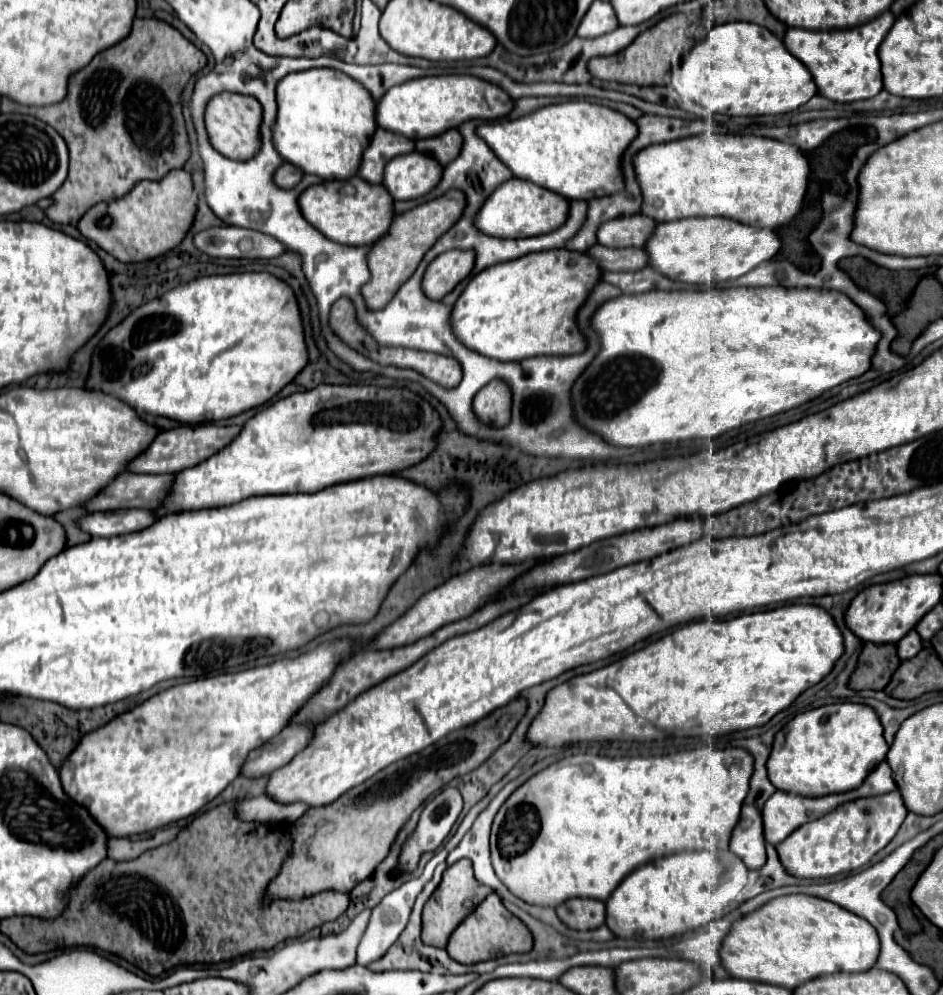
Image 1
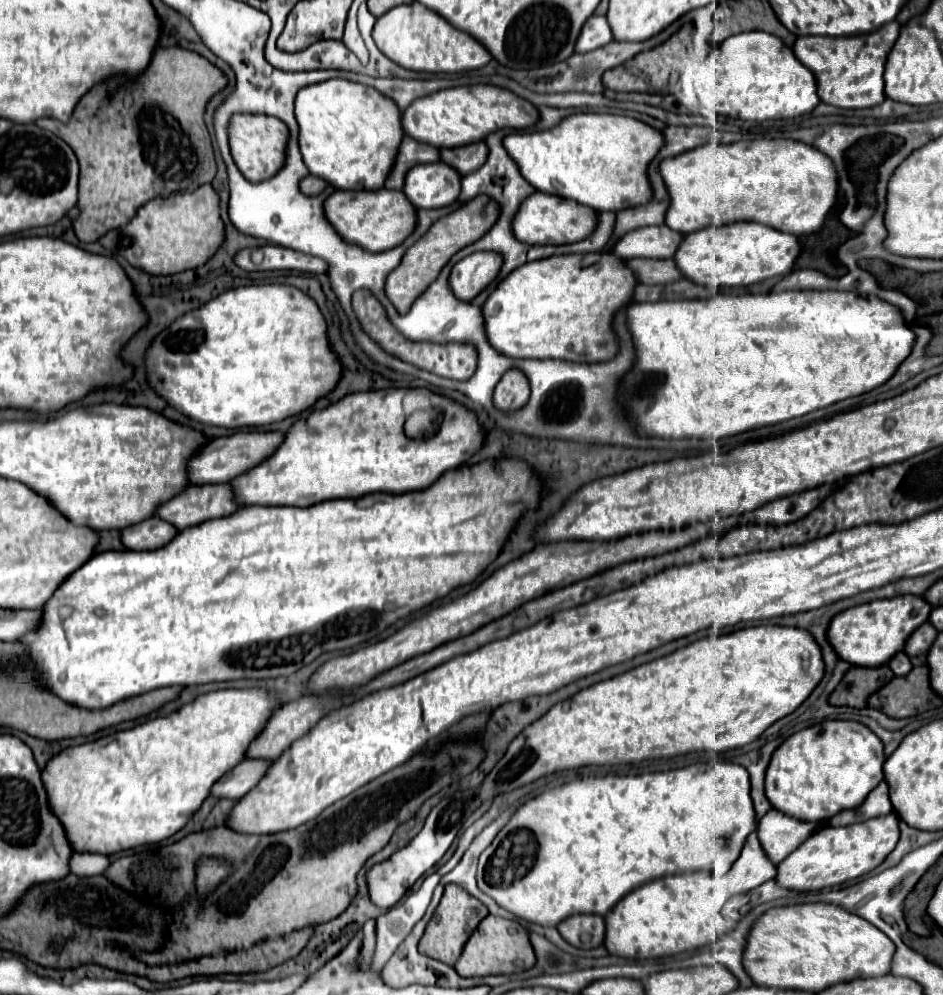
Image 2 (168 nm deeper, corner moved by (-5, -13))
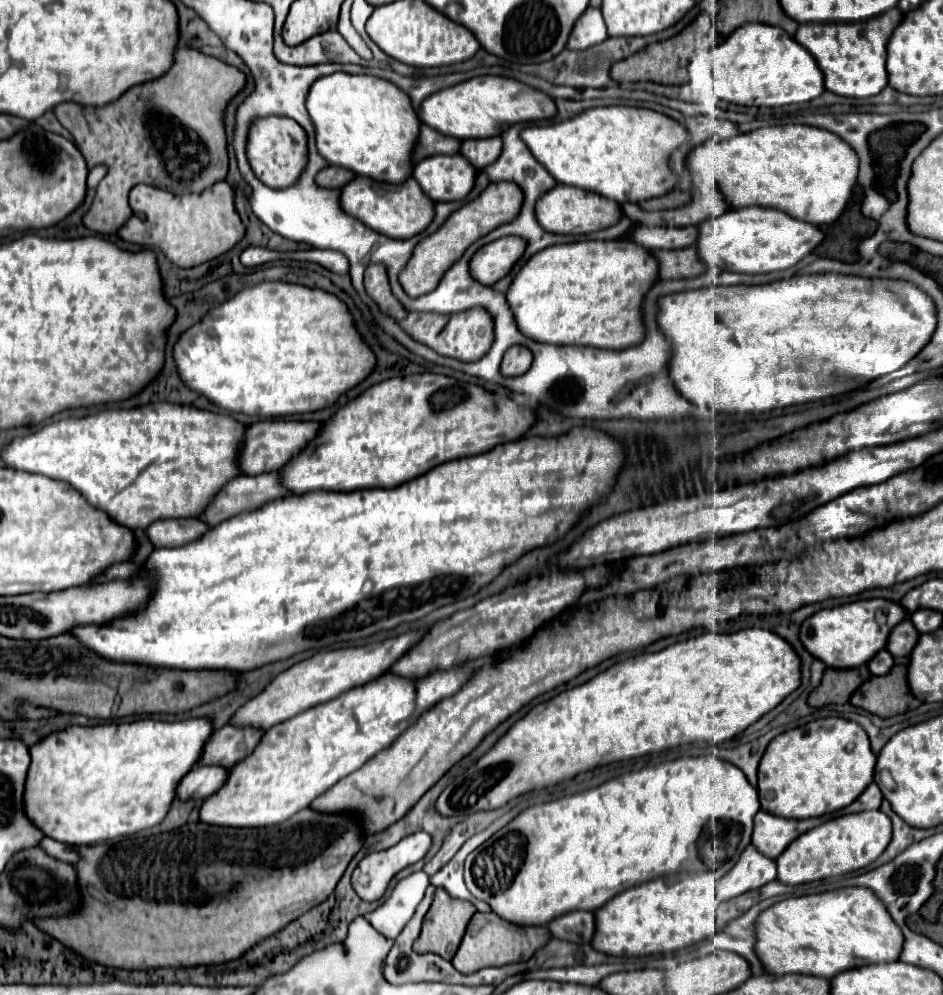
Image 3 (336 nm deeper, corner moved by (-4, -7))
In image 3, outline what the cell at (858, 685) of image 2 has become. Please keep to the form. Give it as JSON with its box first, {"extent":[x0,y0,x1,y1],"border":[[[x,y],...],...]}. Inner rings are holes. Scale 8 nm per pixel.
{"extent":[808,668,864,708],"border":[[[826,668],[822,682],[810,692],[808,704],[814,708],[826,704],[846,704],[850,694],[864,682],[864,674],[858,668],[834,670]]]}

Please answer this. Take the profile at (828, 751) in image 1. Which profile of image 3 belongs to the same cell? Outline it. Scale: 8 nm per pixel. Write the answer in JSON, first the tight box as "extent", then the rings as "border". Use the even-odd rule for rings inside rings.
{"extent":[758,718,876,818],"border":[[[818,718],[806,726],[798,726],[776,736],[768,744],[758,766],[760,808],[782,818],[814,818],[832,814],[852,804],[864,792],[866,784],[874,778],[874,766],[876,756],[870,750],[868,736],[856,722],[844,718]]]}

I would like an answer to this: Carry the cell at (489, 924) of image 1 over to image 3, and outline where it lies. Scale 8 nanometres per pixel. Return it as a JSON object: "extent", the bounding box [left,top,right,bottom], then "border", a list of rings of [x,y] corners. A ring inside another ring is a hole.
{"extent":[452,912,552,974],"border":[[[476,912],[472,916],[472,920],[468,922],[466,934],[460,942],[458,952],[452,958],[452,964],[458,972],[472,974],[472,972],[478,972],[482,968],[488,968],[488,966],[502,966],[502,964],[528,960],[536,950],[546,946],[550,938],[552,938],[552,934],[548,932],[548,928],[542,928],[542,926],[514,926],[506,920],[500,920],[500,916],[496,916],[494,912],[486,912],[486,914]]]}

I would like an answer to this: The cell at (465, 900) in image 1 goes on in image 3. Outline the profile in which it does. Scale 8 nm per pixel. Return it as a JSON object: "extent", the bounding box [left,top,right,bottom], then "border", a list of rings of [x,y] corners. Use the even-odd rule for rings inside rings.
{"extent":[414,888,476,960],"border":[[[438,888],[424,916],[422,932],[414,942],[414,952],[432,952],[446,960],[452,960],[464,936],[466,924],[474,912],[476,908],[470,902],[450,900],[450,896],[446,896],[446,892]]]}

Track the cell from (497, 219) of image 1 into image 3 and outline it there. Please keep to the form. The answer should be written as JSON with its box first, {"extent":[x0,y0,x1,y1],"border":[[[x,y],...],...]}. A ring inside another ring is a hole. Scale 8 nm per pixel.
{"extent":[536,186,622,234],"border":[[[554,186],[536,204],[536,218],[544,230],[554,234],[590,234],[614,226],[622,218],[622,206],[596,192],[586,192],[574,186]]]}

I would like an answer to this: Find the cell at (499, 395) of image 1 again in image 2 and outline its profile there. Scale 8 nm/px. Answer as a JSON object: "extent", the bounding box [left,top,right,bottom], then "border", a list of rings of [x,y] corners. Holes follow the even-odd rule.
{"extent":[493,370,529,412],"border":[[[509,370],[501,382],[495,386],[493,404],[505,412],[517,412],[529,402],[529,382],[519,374],[519,370]]]}

